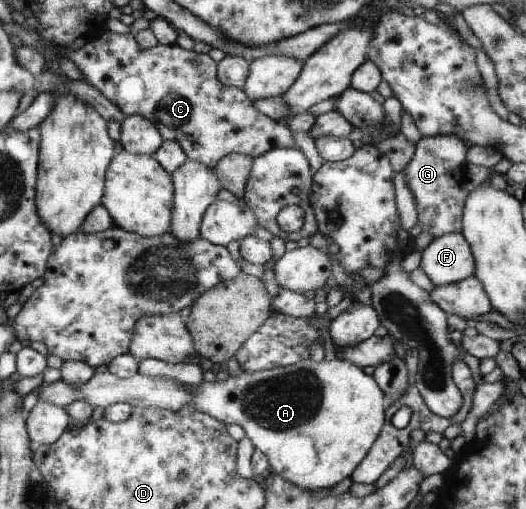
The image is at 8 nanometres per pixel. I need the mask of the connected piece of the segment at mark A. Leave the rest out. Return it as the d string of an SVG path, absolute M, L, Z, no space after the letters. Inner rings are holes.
M335 357L333 360L323 359L321 362L307 359L297 361L286 367L275 367L255 373L244 371L241 376L229 376L227 380L209 383L206 380L201 385L186 385L167 376L153 377L135 373L127 378L119 378L113 373L95 373L81 386L66 383L56 375L50 376L36 389L38 400L65 408L73 401L84 400L94 408L104 408L115 402L127 402L132 407L144 409L164 408L178 411L185 405L191 405L199 412L210 414L213 418L225 424L239 424L252 440L254 448L261 451L270 462L272 470L282 475L291 484L310 490L327 490L334 488L341 480L351 478L355 469L368 456L371 446L378 440L382 426L386 424L386 396L382 387L372 376L367 375L355 363Z

